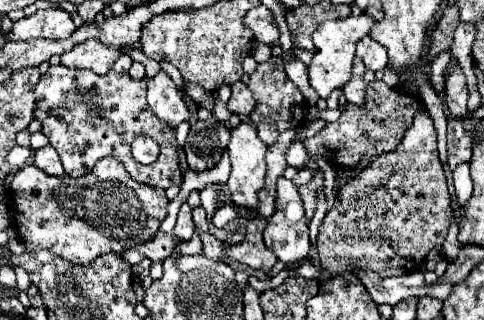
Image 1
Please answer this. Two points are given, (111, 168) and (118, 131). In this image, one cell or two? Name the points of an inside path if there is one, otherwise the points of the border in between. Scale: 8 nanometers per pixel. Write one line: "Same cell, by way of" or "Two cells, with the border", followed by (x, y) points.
Two cells, with the border (85, 176), (88, 172), (91, 172), (91, 169), (94, 168), (98, 160), (106, 156), (115, 156), (119, 161), (122, 161), (130, 176), (137, 180)

